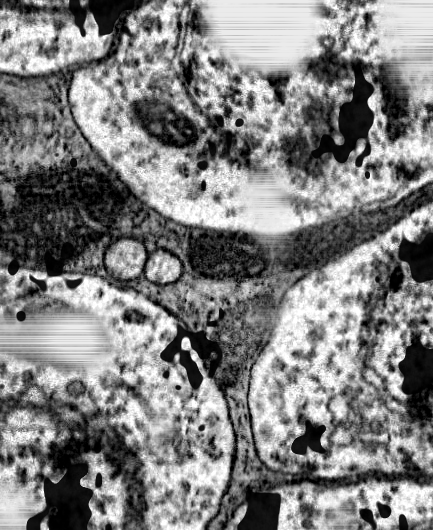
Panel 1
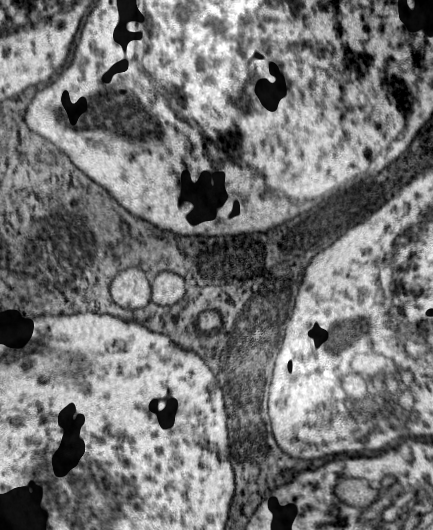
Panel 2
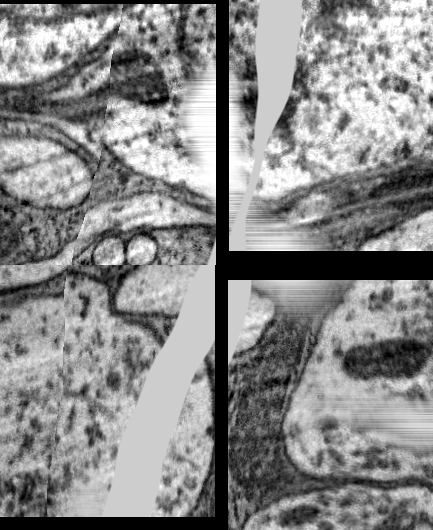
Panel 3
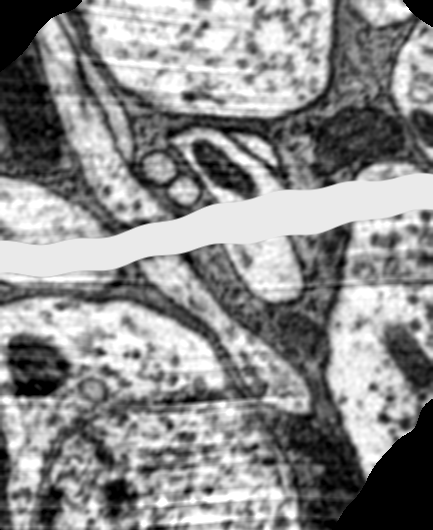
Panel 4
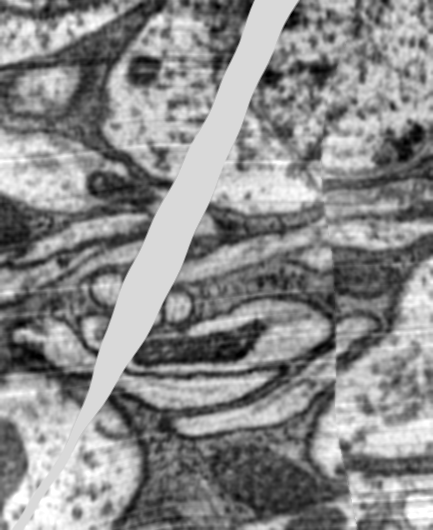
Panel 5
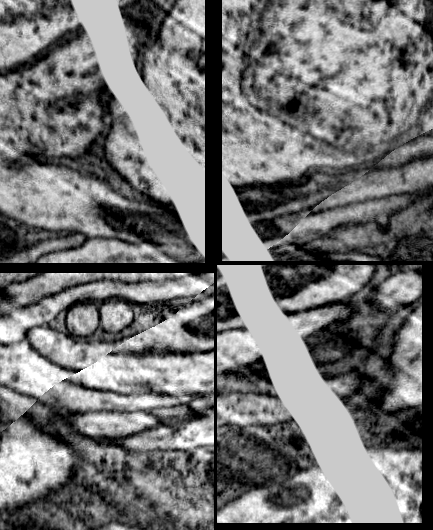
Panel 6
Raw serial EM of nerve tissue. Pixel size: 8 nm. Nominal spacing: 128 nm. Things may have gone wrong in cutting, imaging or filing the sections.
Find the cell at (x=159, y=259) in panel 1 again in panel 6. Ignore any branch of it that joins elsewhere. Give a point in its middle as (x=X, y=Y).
(x=115, y=315)

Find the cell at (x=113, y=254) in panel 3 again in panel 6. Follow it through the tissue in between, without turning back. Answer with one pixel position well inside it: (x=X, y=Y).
(x=83, y=319)

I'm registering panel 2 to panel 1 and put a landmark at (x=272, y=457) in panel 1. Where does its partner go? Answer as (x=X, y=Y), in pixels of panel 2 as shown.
(x=294, y=448)

